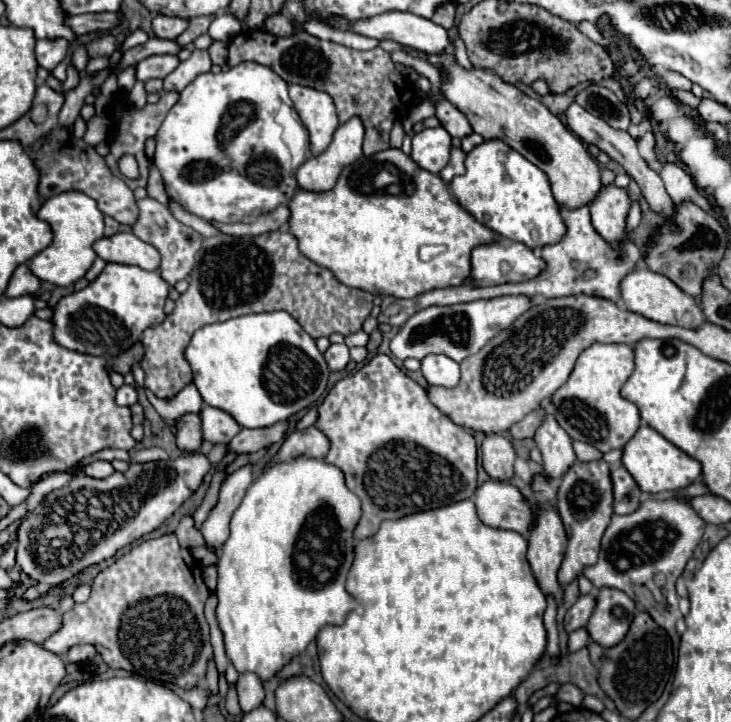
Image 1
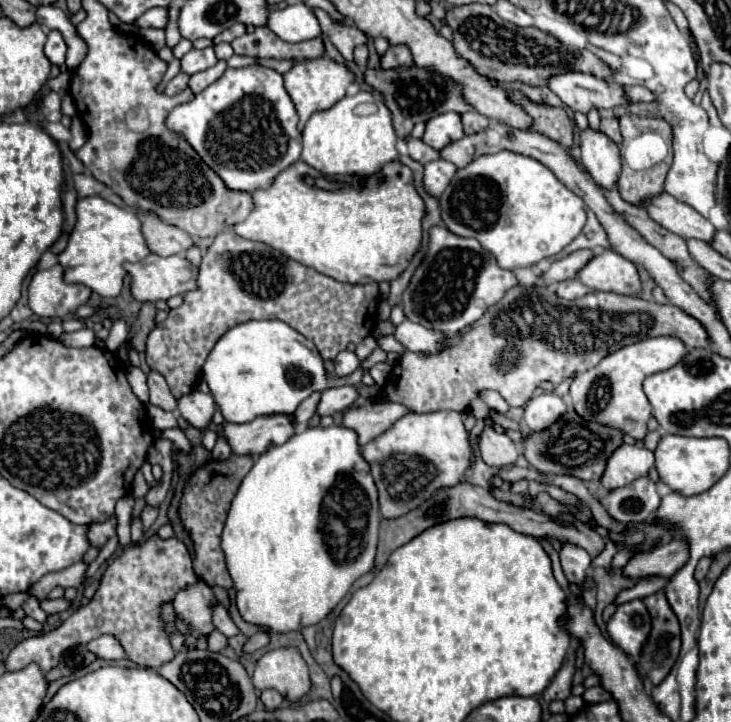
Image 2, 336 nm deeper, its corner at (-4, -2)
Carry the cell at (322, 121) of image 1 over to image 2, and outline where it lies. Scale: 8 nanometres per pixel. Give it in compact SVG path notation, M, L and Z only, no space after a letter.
M319 57L319 59L297 61L291 67L291 71L287 71L283 75L283 79L285 79L285 89L287 89L289 97L293 99L295 109L299 113L299 129L303 129L313 113L327 111L327 109L331 109L331 105L335 105L337 101L341 101L345 97L347 87L353 81L353 75L343 65L335 63L333 59Z

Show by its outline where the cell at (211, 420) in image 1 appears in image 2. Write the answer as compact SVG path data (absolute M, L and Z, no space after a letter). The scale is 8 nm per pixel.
M199 389L191 391L189 395L183 395L179 401L179 413L183 419L187 419L193 427L197 429L207 429L211 419L213 419L213 413L215 413L215 399L211 393L201 393Z

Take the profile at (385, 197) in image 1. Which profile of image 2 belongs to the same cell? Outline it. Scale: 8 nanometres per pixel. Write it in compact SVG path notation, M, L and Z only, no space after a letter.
M303 161L293 163L289 169L277 175L273 185L253 193L255 209L251 215L233 227L233 231L245 239L263 241L283 255L311 267L341 283L381 283L393 281L407 269L413 255L419 251L423 239L425 201L415 189L413 173L401 161L383 165L377 173L367 175L323 175Z

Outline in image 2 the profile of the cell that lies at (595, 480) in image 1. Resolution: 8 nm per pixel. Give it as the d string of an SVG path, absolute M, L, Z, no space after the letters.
M621 445L607 459L607 469L603 471L601 485L607 491L629 485L631 481L647 475L647 471L653 467L653 463L655 463L653 451L649 451L645 447Z

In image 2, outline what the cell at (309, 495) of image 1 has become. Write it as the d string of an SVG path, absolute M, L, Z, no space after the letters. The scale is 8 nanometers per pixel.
M307 427L307 429L297 431L287 443L271 447L267 453L263 453L255 461L253 469L243 479L243 483L241 483L241 487L239 487L239 491L231 503L231 511L229 511L225 529L223 529L221 549L225 553L227 569L231 573L231 579L233 579L235 591L237 591L237 609L239 609L241 617L247 623L253 623L261 629L275 631L275 633L301 631L303 627L315 625L321 619L325 619L329 615L329 611L347 595L351 585L373 567L375 549L377 549L377 535L379 535L379 521L381 521L381 513L379 513L379 503L377 503L377 487L375 487L373 477L369 473L369 463L361 457L361 451L357 445L357 435L353 429Z

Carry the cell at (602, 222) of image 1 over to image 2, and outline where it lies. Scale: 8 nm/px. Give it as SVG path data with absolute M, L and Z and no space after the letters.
M585 129L581 133L581 163L601 189L615 189L619 181L621 153L619 147L601 131Z

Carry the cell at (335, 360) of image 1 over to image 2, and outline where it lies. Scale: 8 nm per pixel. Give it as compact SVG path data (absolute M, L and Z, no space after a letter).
M341 351L335 357L335 373L341 377L351 375L355 369L359 369L359 357L353 351Z

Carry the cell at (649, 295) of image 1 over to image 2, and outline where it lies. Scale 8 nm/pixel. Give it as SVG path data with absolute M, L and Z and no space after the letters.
M611 249L595 255L579 271L579 281L593 291L609 291L631 297L641 293L641 277L637 267Z

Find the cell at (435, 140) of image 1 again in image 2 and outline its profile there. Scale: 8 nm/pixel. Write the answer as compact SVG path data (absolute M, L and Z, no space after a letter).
M441 113L439 117L433 117L431 121L427 121L423 143L439 151L451 141L459 141L461 137L463 137L463 125L461 125L459 113Z

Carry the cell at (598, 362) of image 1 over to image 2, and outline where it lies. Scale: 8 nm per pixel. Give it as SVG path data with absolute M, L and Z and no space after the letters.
M653 337L627 345L603 357L599 365L575 375L569 387L571 405L585 421L611 425L611 429L619 429L629 437L643 441L647 435L647 421L651 419L651 405L641 383L647 375L673 367L685 353L685 345L675 337Z

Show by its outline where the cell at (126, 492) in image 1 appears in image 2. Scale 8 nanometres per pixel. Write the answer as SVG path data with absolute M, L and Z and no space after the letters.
M291 415L257 417L251 423L223 425L223 435L233 453L247 453L253 457L263 455L271 445L283 445L295 433Z

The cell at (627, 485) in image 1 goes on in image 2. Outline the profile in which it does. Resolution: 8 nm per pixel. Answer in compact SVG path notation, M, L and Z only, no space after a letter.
M639 477L633 483L609 491L601 497L609 515L621 523L647 521L659 507L659 495L655 483L649 477Z

